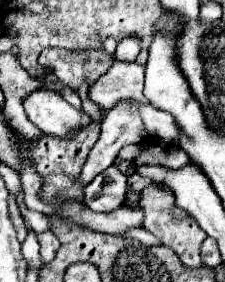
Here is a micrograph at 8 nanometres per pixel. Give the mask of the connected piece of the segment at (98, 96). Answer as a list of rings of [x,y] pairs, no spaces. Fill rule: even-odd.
[[[115,61],[113,67],[91,87],[89,99],[103,109],[111,109],[119,99],[137,99],[139,103],[147,103],[143,95],[143,75],[143,65]]]

